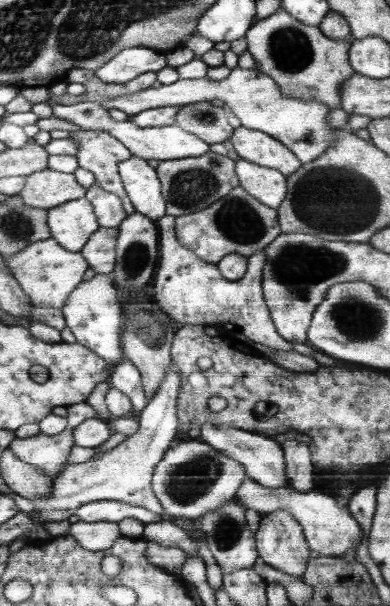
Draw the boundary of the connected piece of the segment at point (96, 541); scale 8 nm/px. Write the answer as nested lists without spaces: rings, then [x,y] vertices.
[[[82,521],[73,523],[69,535],[74,536],[88,550],[108,549],[118,538],[122,537],[119,525],[111,521]]]

